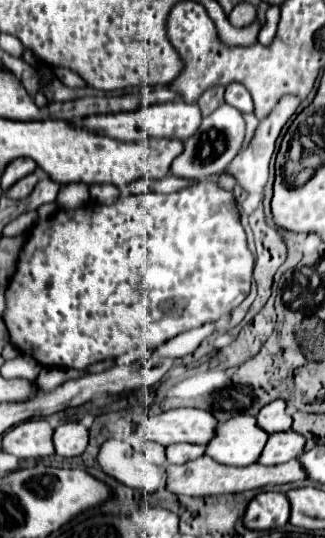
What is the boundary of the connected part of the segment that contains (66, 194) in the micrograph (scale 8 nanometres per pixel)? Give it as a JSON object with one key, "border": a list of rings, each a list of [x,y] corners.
{"border":[[[66,184],[60,188],[58,192],[59,206],[64,210],[72,210],[72,208],[80,208],[82,204],[88,202],[88,186],[86,184]]]}

